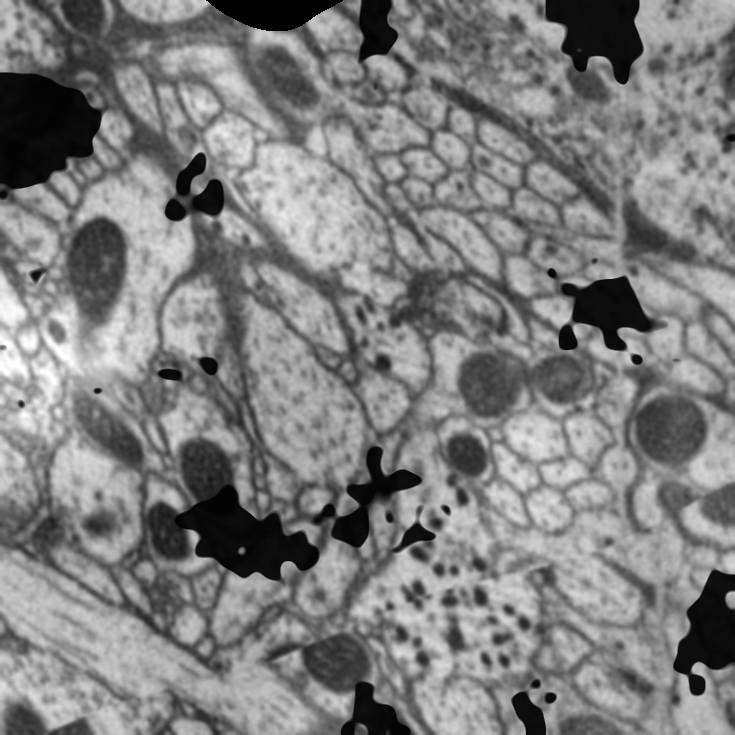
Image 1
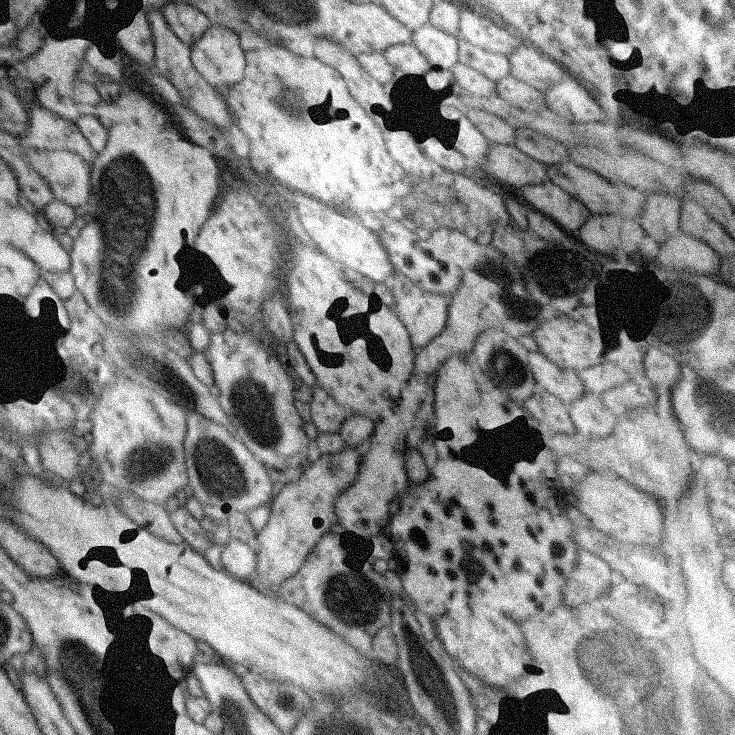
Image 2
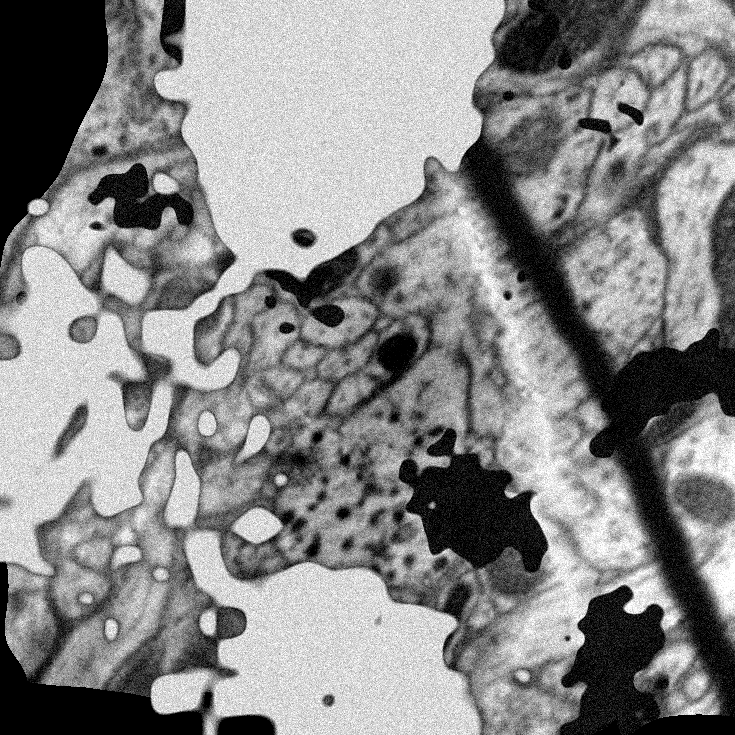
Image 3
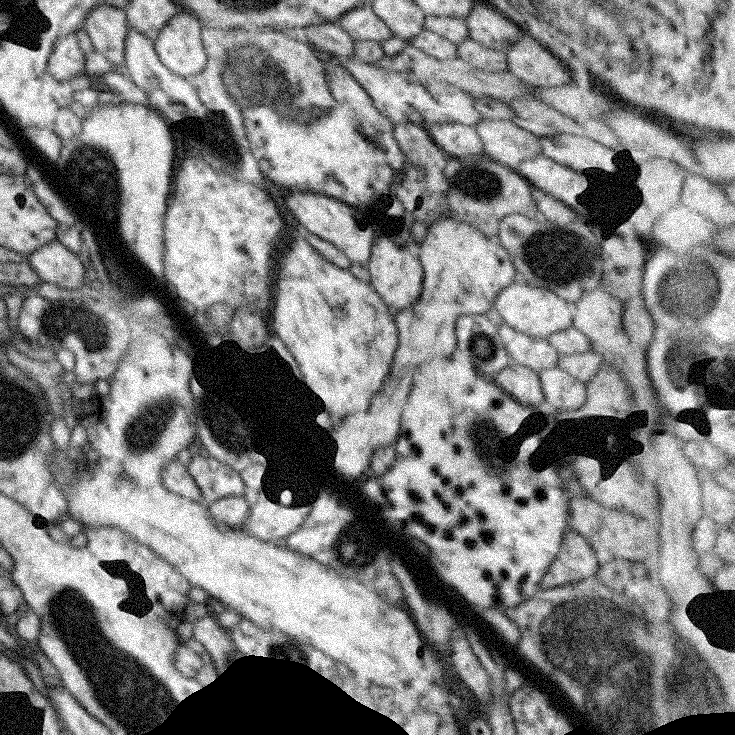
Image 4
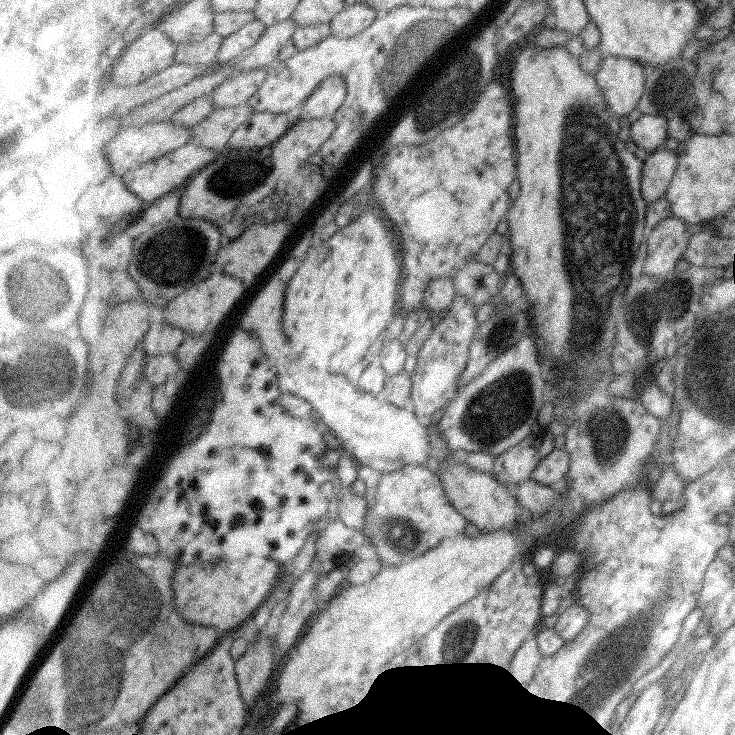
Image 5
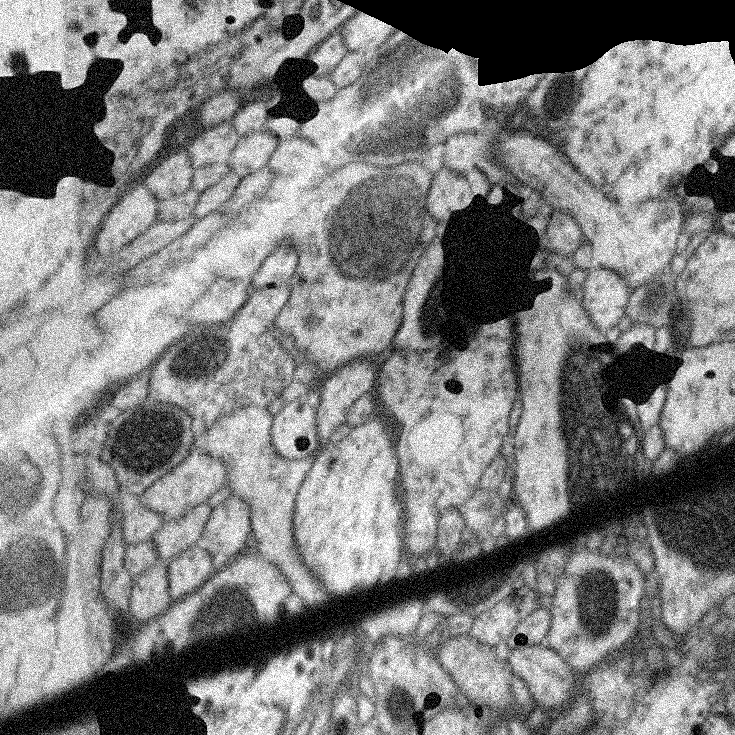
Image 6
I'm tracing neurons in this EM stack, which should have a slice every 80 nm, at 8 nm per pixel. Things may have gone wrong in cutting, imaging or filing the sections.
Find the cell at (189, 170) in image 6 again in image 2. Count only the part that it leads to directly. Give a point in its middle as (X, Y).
(527, 64)

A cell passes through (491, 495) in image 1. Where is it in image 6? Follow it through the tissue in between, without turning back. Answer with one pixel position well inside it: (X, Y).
(185, 574)

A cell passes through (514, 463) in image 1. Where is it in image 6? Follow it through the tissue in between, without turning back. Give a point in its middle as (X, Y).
(171, 537)

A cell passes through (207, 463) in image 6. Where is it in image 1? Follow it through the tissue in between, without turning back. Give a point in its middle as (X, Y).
(538, 437)

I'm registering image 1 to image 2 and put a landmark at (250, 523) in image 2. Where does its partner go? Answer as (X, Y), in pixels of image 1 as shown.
(201, 596)

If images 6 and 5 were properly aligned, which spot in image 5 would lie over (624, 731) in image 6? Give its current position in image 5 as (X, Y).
(628, 569)

